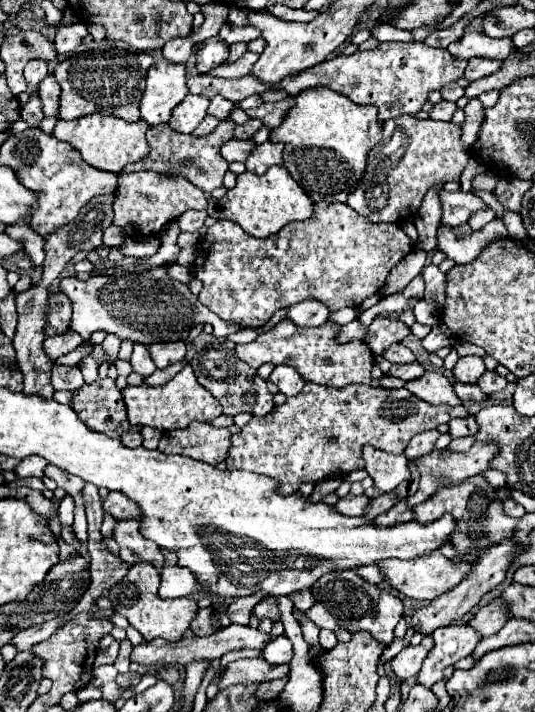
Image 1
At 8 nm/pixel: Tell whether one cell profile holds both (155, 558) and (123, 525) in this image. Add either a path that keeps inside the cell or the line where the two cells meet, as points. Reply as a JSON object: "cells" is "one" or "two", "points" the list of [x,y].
{"cells":"one","points":[[125,541]]}

